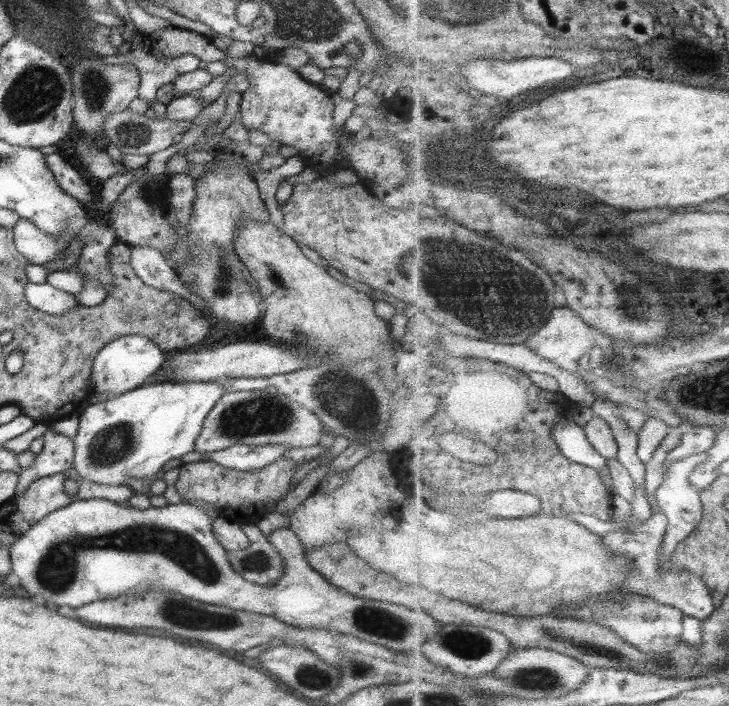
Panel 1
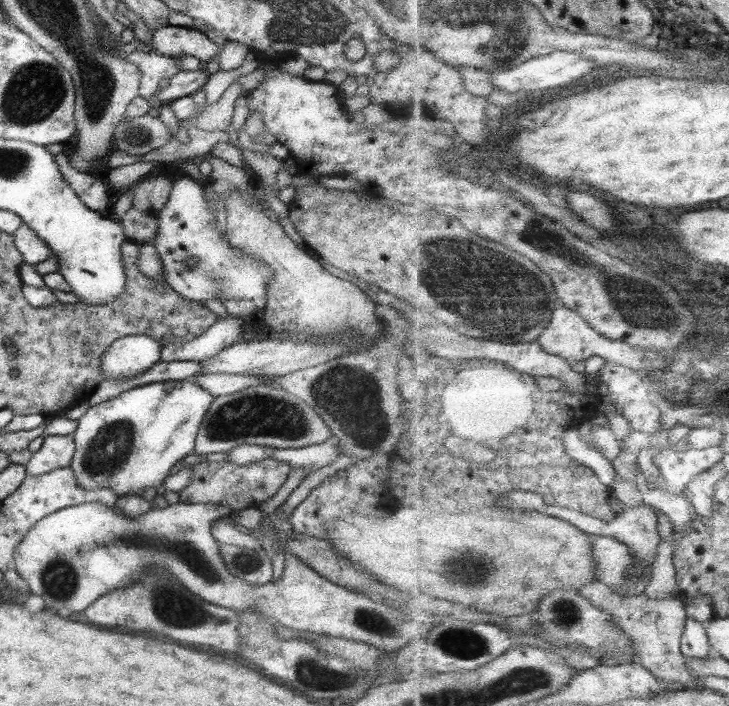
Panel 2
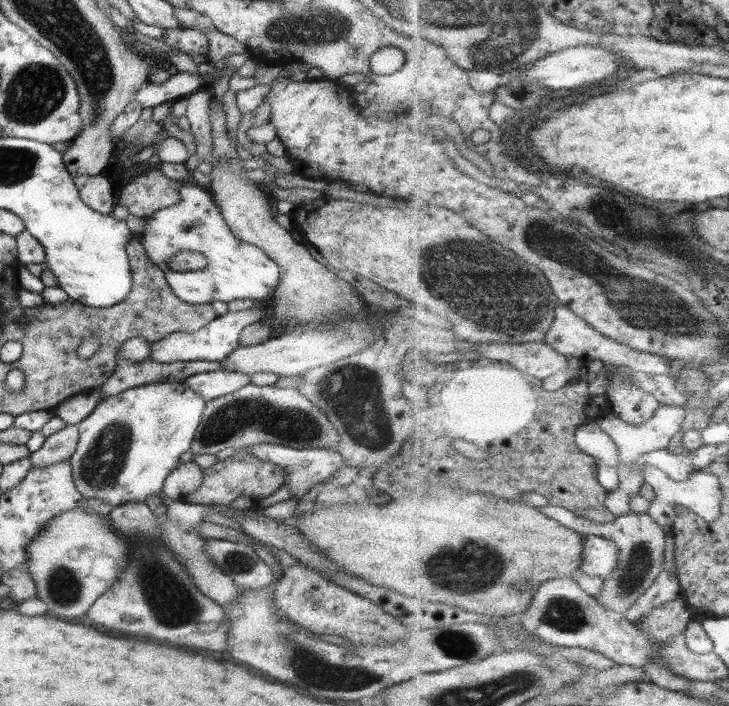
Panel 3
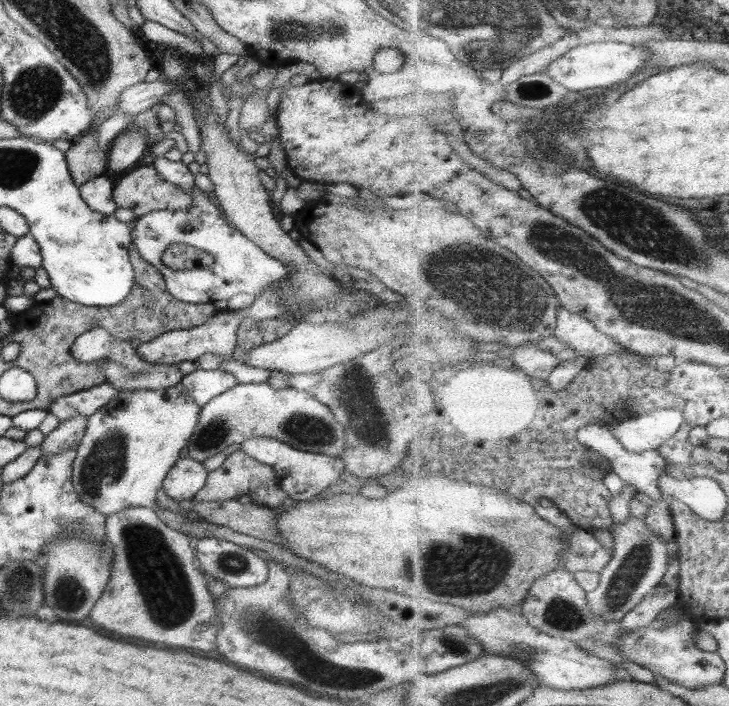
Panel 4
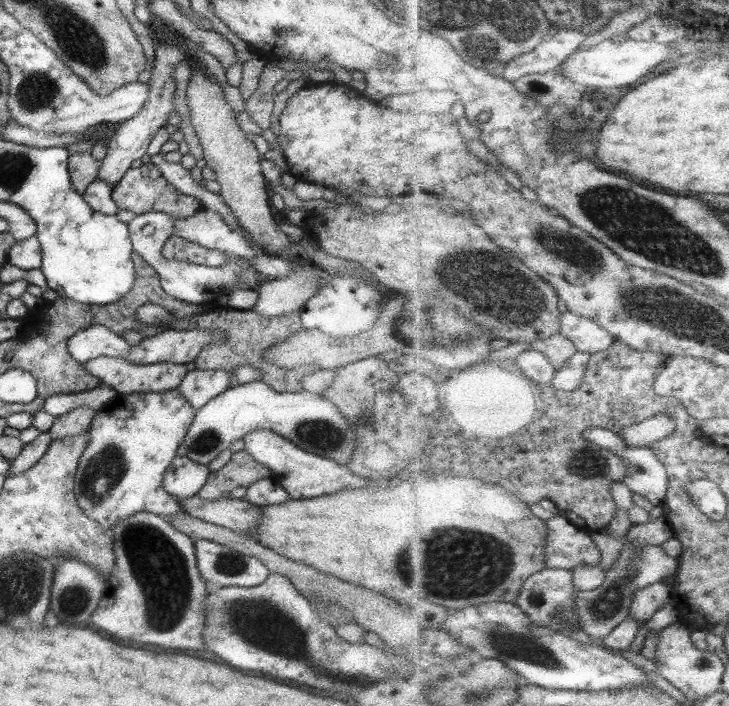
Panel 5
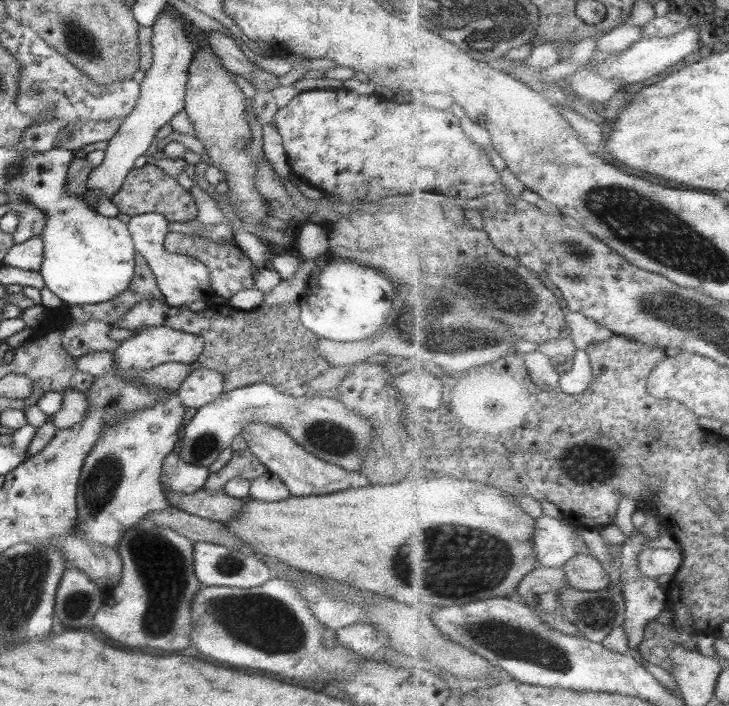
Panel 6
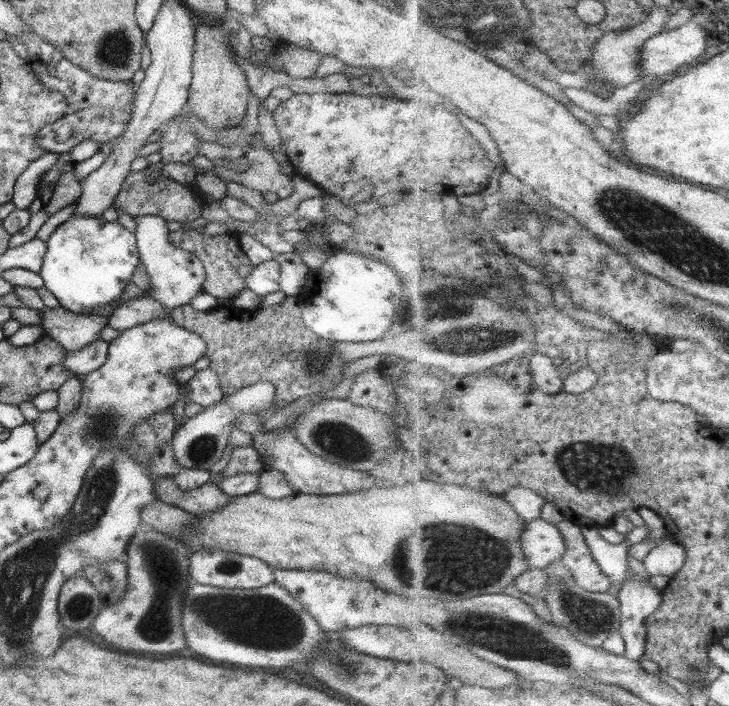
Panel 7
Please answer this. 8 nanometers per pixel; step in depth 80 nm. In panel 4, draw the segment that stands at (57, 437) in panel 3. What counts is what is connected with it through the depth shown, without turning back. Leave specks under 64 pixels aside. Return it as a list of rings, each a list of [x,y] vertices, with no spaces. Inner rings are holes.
[[[78,414],[69,420],[60,421],[47,436],[43,437],[40,444],[40,456],[51,456],[76,446],[84,436],[86,418],[87,416]]]

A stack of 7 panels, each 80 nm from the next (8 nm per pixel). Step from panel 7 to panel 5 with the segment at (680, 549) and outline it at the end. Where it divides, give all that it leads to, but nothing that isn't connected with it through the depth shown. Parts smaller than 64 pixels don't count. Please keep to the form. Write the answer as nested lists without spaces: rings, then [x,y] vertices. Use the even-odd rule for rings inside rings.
[[[624,542],[621,555],[614,565],[606,570],[606,579],[604,583],[592,591],[576,592],[575,602],[578,603],[580,610],[580,628],[591,638],[603,640],[611,631],[619,626],[627,617],[630,616],[633,602],[633,595],[643,589],[643,586],[649,586],[656,582],[662,582],[665,577],[677,575],[679,570],[679,558],[675,559],[667,555],[665,549],[659,542],[635,548]]]

